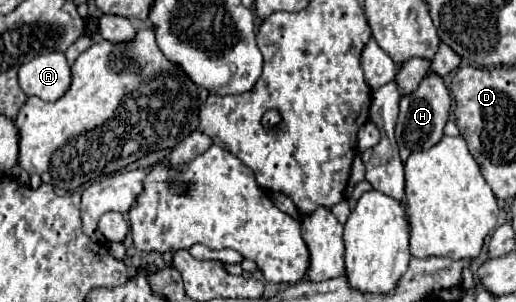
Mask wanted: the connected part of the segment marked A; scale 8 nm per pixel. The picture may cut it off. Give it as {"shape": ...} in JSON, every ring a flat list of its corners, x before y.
{"shape":[[49,52,49,54,41,54,37,58,33,58,31,62,23,64,19,68,19,86,27,96,37,96,45,102,55,102,57,98,61,98,67,88,71,84,71,66,65,60,63,52]]}

